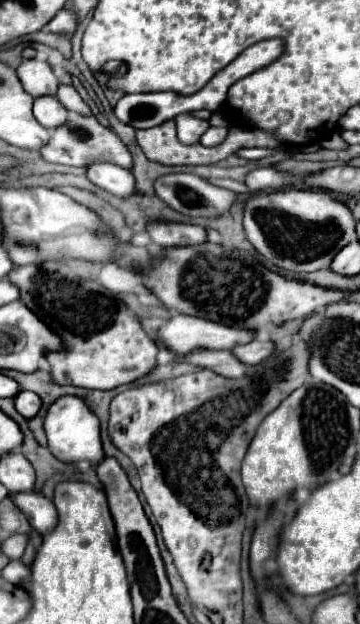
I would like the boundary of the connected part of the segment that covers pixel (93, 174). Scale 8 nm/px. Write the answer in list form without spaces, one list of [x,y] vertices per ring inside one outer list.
[[[92,164],[86,168],[86,176],[92,184],[116,196],[130,196],[136,192],[132,172],[116,164]]]

